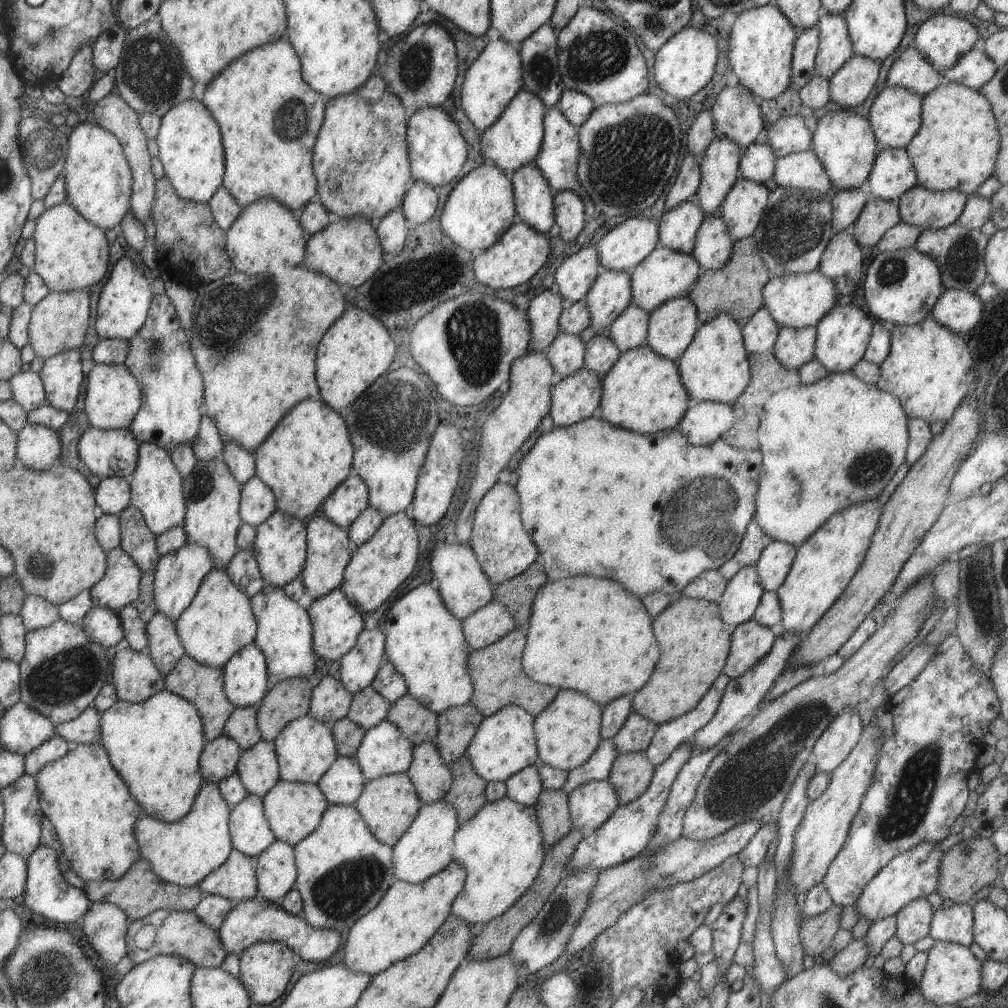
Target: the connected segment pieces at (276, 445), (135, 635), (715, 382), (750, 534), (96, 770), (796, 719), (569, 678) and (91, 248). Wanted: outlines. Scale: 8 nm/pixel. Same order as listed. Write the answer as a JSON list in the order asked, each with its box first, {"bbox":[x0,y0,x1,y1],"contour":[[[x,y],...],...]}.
[{"bbox":[253,398,352,521],"contour":[[[321,398],[293,406],[253,454],[254,475],[271,489],[276,510],[302,521],[316,514],[327,495],[347,478],[352,466],[352,444],[344,418]]]},{"bbox":[118,603,150,654],"contour":[[[129,603],[118,611],[123,629],[122,645],[131,647],[141,654],[150,654],[148,649],[148,638],[146,635],[146,623],[144,623],[137,612],[136,604]]]},{"bbox":[675,313,750,405],"contour":[[[725,313],[699,323],[692,341],[675,362],[691,402],[713,401],[732,405],[750,381],[749,353],[743,344],[741,323]]]},{"bbox":[718,518,767,580],"contour":[[[754,518],[747,523],[744,537],[740,540],[738,549],[731,558],[727,559],[719,568],[718,573],[725,580],[729,580],[740,568],[754,565],[763,547],[767,543],[766,534]]]},{"bbox":[35,745,142,881],"contour":[[[74,745],[61,758],[45,763],[35,778],[42,814],[51,822],[64,857],[79,878],[112,881],[140,858],[133,824],[142,808],[131,798],[103,746]]]},{"bbox":[682,570,937,840],"contour":[[[934,570],[929,575],[924,575],[915,584],[912,584],[910,587],[905,589],[902,594],[897,597],[896,602],[893,604],[893,612],[886,617],[880,627],[875,629],[875,632],[873,632],[873,634],[871,634],[871,636],[869,636],[869,638],[859,647],[859,650],[856,650],[855,654],[852,654],[848,659],[845,659],[842,662],[842,665],[835,672],[832,672],[828,675],[815,673],[813,677],[809,677],[806,681],[799,683],[791,690],[784,692],[782,695],[779,695],[772,701],[765,702],[765,704],[760,705],[758,710],[756,710],[749,718],[747,718],[746,721],[742,723],[742,725],[729,734],[729,740],[725,741],[725,746],[709,763],[703,778],[701,778],[698,787],[696,788],[693,802],[687,807],[687,810],[683,815],[682,835],[684,837],[697,840],[710,839],[725,832],[726,830],[729,830],[732,826],[745,821],[759,821],[763,825],[775,823],[776,826],[776,822],[779,818],[779,811],[781,810],[783,801],[787,796],[788,790],[793,784],[794,778],[797,776],[799,770],[802,769],[802,766],[808,760],[812,759],[812,748],[814,742],[817,740],[817,738],[819,738],[819,735],[823,732],[823,730],[825,730],[825,727],[831,722],[831,720],[833,720],[833,718],[835,718],[839,713],[842,713],[843,710],[855,709],[858,712],[858,715],[861,716],[863,724],[869,724],[871,718],[874,716],[874,710],[877,707],[887,707],[889,697],[886,695],[886,690],[884,689],[884,678],[881,678],[882,675],[885,675],[883,674],[882,670],[885,668],[885,666],[887,666],[895,654],[899,653],[901,649],[916,636],[917,632],[919,632],[919,629],[921,628],[921,625],[927,616],[929,616],[929,613],[934,609],[933,604],[934,600],[937,599],[937,596],[934,594],[934,588],[930,579],[933,573]]]},{"bbox":[520,576,660,707],"contour":[[[571,576],[540,586],[532,600],[525,637],[520,661],[524,673],[532,681],[583,693],[601,707],[614,698],[631,696],[641,688],[651,676],[660,655],[652,631],[652,618],[643,604],[633,594],[627,594],[623,586],[593,576]]]},{"bbox":[31,202,109,292],"contour":[[[68,202],[45,209],[35,220],[34,265],[31,272],[37,274],[49,291],[71,292],[97,284],[109,266],[109,247],[103,229],[85,220]]]}]

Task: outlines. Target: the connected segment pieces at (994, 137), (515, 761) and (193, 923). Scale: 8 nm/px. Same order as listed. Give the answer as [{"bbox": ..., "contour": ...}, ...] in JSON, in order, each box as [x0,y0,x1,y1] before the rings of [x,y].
[{"bbox":[906,81,1000,195],"contour":[[[955,81],[937,85],[921,99],[921,120],[906,151],[916,172],[917,185],[932,191],[958,190],[966,195],[993,175],[1000,147],[996,118],[987,99],[979,92]]]},{"bbox":[466,705,539,782],"contour":[[[505,705],[496,713],[482,717],[470,745],[466,757],[470,760],[473,770],[485,782],[505,782],[512,774],[526,766],[539,765],[533,719],[526,710],[515,705]]]},{"bbox":[125,909,230,967],"contour":[[[161,909],[153,911],[146,917],[143,917],[143,924],[155,924],[155,942],[147,950],[139,950],[131,936],[139,930],[139,919],[135,919],[128,924],[125,940],[127,943],[129,958],[135,964],[141,961],[149,960],[155,955],[177,955],[186,958],[197,967],[219,967],[224,958],[230,953],[220,944],[218,930],[207,926],[193,911],[178,911],[173,909]]]}]

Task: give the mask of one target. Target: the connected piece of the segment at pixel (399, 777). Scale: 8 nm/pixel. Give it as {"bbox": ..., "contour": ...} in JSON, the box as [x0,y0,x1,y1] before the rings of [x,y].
{"bbox":[352,773,423,847],"contour":[[[405,773],[383,775],[366,779],[359,798],[352,804],[363,822],[379,842],[392,847],[405,834],[407,827],[423,804]]]}

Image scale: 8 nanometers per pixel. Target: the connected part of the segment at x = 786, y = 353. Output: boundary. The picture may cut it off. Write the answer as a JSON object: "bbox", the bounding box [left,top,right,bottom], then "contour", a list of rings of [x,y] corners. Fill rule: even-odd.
{"bbox":[774,326,816,369],"contour":[[[816,326],[794,329],[780,327],[774,347],[775,358],[788,369],[798,369],[814,358]]]}

